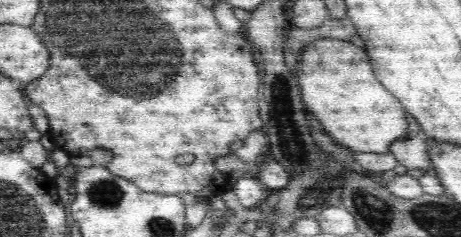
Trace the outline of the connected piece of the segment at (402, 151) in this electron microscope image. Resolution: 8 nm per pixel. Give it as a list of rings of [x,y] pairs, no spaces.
[[[422,129],[415,136],[406,135],[396,140],[390,147],[390,154],[399,161],[401,170],[424,169],[433,174],[428,158],[428,136]]]

